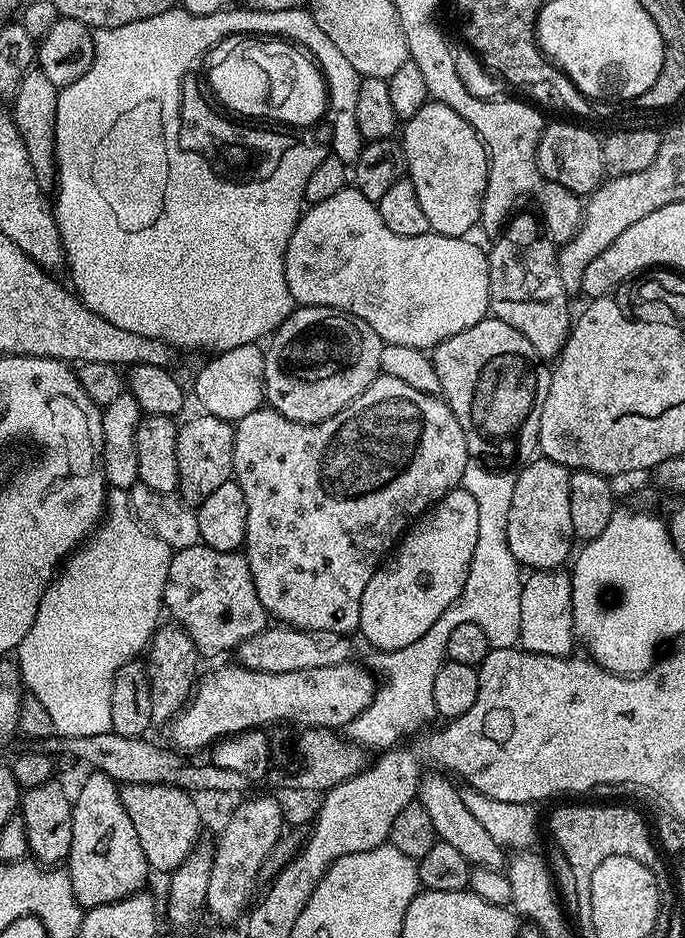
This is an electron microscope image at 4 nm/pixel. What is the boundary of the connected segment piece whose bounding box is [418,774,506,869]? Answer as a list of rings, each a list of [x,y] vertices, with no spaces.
[[[425,775],[418,789],[418,803],[426,810],[426,814],[430,814],[430,822],[434,822],[437,837],[443,843],[454,846],[454,850],[458,850],[458,854],[462,854],[469,865],[503,869],[506,864],[505,849],[492,837],[490,830],[486,830],[486,826],[482,826],[482,822],[470,814],[460,797],[461,789],[452,785],[447,775],[439,775]]]

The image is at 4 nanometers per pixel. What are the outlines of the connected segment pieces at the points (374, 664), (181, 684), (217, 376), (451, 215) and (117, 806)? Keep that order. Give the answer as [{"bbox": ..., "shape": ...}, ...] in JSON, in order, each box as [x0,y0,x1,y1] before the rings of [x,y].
[{"bbox":[346,462,524,750],"shape":[[[469,462],[466,466],[466,470],[462,474],[460,484],[466,489],[470,490],[471,496],[474,497],[474,503],[478,505],[478,542],[474,545],[474,558],[470,562],[470,570],[466,574],[466,582],[462,586],[462,594],[458,594],[458,598],[454,603],[448,607],[448,609],[442,614],[442,618],[438,618],[438,622],[434,622],[434,626],[430,626],[430,630],[426,630],[426,634],[422,634],[422,638],[418,638],[415,642],[410,642],[410,646],[402,646],[402,650],[390,650],[389,652],[381,652],[379,650],[373,651],[372,657],[366,660],[367,667],[371,669],[373,673],[378,674],[379,684],[374,694],[374,698],[370,702],[370,706],[366,706],[366,710],[362,710],[362,714],[358,714],[358,718],[354,718],[347,726],[346,736],[353,744],[359,745],[365,750],[388,750],[393,746],[399,745],[404,742],[407,736],[412,736],[419,730],[423,724],[428,724],[431,720],[437,719],[436,707],[434,706],[434,678],[438,674],[438,670],[448,660],[448,651],[446,650],[446,642],[450,642],[450,633],[456,627],[462,626],[462,622],[474,622],[474,626],[482,626],[482,634],[486,634],[489,645],[492,648],[515,648],[520,642],[520,623],[522,622],[522,586],[524,580],[520,572],[522,573],[522,566],[514,558],[514,554],[510,554],[510,542],[506,542],[506,522],[510,518],[510,502],[514,502],[514,486],[516,485],[516,472],[512,470],[500,470],[504,472],[491,472],[491,467],[485,466],[480,462]]]},{"bbox":[146,622,202,725],"shape":[[[175,622],[160,624],[156,633],[146,644],[146,667],[148,669],[148,681],[150,682],[150,710],[152,711],[152,723],[167,725],[175,720],[176,715],[183,710],[185,704],[192,697],[198,683],[198,671],[196,667],[202,661],[201,653],[196,651],[190,634]]]},{"bbox":[194,344,265,423],"shape":[[[257,344],[234,347],[211,357],[212,360],[206,363],[196,376],[194,382],[194,394],[207,415],[222,418],[223,420],[235,423],[244,418],[247,414],[263,407],[265,403],[265,351]]]},{"bbox":[403,102,488,237],"shape":[[[429,102],[418,110],[409,120],[403,121],[404,163],[407,179],[414,182],[414,191],[418,194],[418,202],[426,213],[426,222],[431,231],[443,236],[467,237],[468,232],[480,223],[480,207],[484,201],[484,191],[488,181],[488,149],[478,138],[478,134],[456,111],[450,106]]]},{"bbox":[66,770,150,910],"shape":[[[95,770],[87,773],[80,793],[75,793],[72,806],[72,821],[74,834],[70,842],[70,854],[66,861],[66,869],[73,883],[74,898],[84,910],[97,908],[103,904],[113,904],[125,900],[127,896],[134,896],[145,887],[144,879],[150,875],[148,860],[143,856],[142,846],[139,845],[134,823],[123,808],[120,788],[117,781],[111,780],[104,772]]]}]

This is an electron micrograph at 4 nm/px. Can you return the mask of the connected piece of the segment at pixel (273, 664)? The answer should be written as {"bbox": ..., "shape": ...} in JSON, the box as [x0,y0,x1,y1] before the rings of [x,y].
{"bbox":[234,626,353,674],"shape":[[[269,626],[263,628],[254,638],[246,638],[234,656],[239,663],[250,670],[262,670],[274,674],[286,674],[290,670],[314,670],[318,666],[338,666],[353,659],[352,644],[343,632],[314,630],[307,632],[301,628]]]}

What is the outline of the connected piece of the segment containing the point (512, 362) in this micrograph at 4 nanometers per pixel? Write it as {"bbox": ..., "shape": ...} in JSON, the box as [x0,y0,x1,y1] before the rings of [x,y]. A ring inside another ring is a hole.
{"bbox":[431,318,552,466],"shape":[[[485,318],[470,326],[470,330],[462,330],[462,334],[454,334],[454,338],[446,338],[436,345],[431,357],[434,370],[438,370],[440,396],[454,418],[458,418],[458,426],[462,426],[469,457],[480,462],[501,460],[504,466],[520,466],[537,455],[538,422],[542,422],[542,402],[546,402],[546,390],[552,377],[549,365],[514,326]]]}

